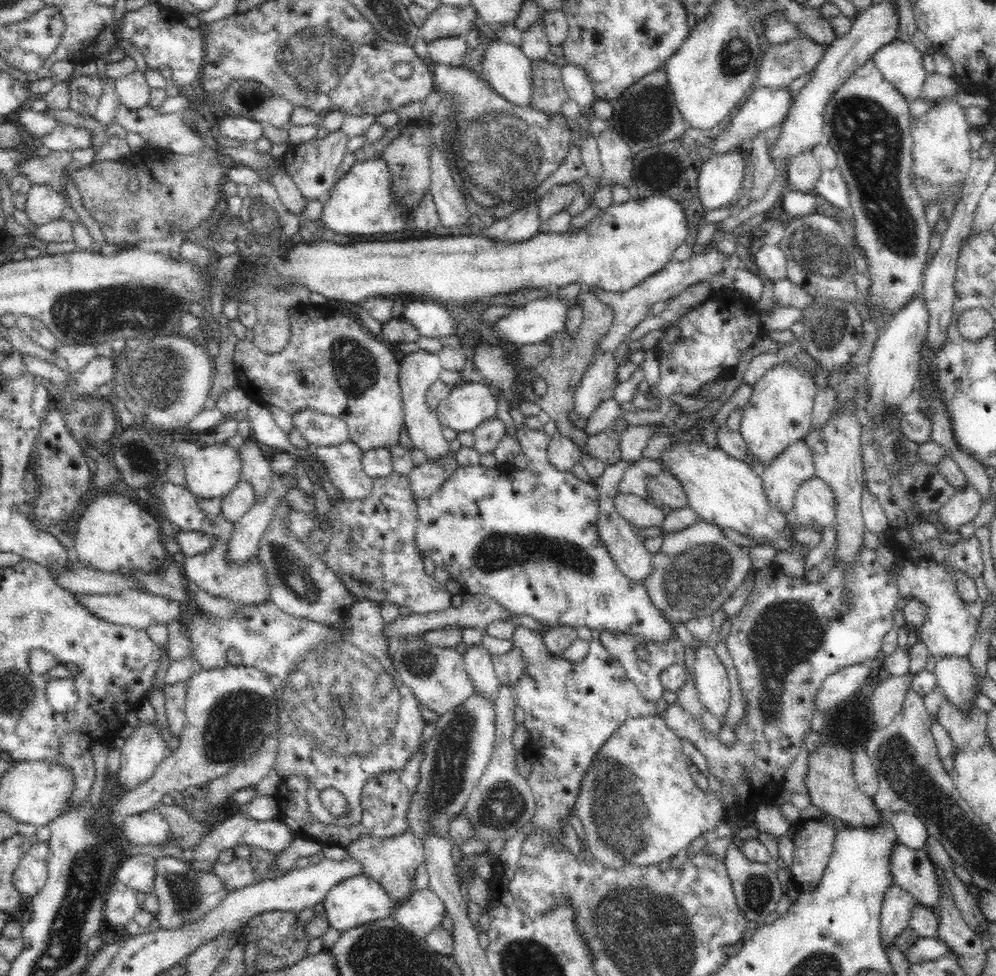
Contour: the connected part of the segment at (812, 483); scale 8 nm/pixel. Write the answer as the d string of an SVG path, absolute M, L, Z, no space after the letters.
M810 478L795 494L791 517L800 526L819 528L833 527L837 516L836 500L832 490L820 478Z

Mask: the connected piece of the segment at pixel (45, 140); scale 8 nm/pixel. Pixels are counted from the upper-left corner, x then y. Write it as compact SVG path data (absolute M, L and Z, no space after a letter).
M58 125L40 138L41 146L50 151L78 150L90 147L90 133L74 125Z

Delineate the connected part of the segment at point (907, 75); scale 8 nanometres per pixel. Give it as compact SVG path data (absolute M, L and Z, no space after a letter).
M895 39L882 46L871 59L884 78L910 101L919 98L926 76L922 55L912 42Z

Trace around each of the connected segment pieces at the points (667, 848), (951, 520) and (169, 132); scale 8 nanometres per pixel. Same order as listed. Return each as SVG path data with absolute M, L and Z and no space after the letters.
M660 714L658 715L646 715L643 717L632 718L630 717L623 726L620 726L602 746L600 750L596 750L590 766L584 772L582 782L580 782L580 790L576 797L575 802L576 815L581 820L583 828L586 834L587 846L589 851L593 854L594 858L597 858L600 862L603 862L607 867L622 868L622 866L646 866L652 864L658 864L668 858L684 852L686 847L694 838L698 838L700 834L707 832L707 836L711 838L712 828L714 824L718 824L720 820L724 820L724 810L720 799L712 793L712 791L703 792L698 789L694 779L692 779L692 773L690 773L690 764L688 757L684 755L682 750L682 741L669 730L665 723L662 721Z
M969 483L964 488L958 488L937 512L940 525L946 532L958 532L960 526L968 524L979 514L980 502L978 492Z
M120 103L114 121L126 128L127 132L137 132L155 148L185 155L210 149L201 137L182 122L179 113L159 114L149 106L130 112Z

